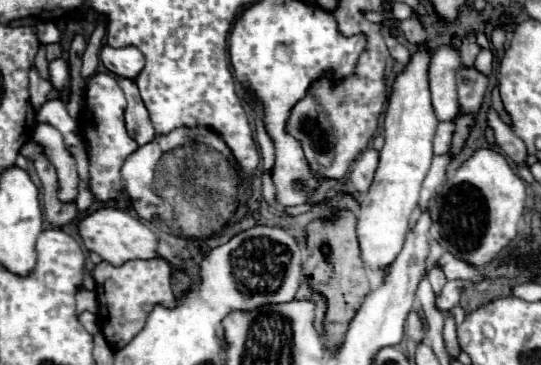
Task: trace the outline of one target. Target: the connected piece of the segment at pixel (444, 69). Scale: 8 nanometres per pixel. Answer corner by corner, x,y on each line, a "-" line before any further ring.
450,46
438,48
430,60
428,80
430,80
432,108
440,122
450,122
458,114
456,80
454,80
458,66
460,66
460,54

